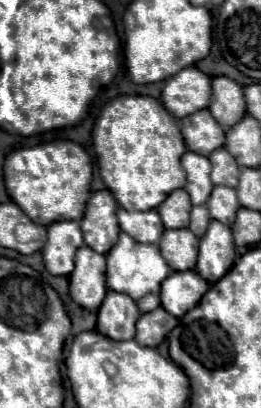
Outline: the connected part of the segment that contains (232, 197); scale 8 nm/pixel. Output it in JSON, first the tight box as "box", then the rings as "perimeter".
{"box":[207,186,239,226],"perimeter":[[[215,186],[211,192],[211,198],[207,200],[207,208],[209,208],[209,216],[213,220],[219,220],[225,226],[231,226],[235,222],[237,210],[239,210],[239,200],[237,200],[235,188]]]}

